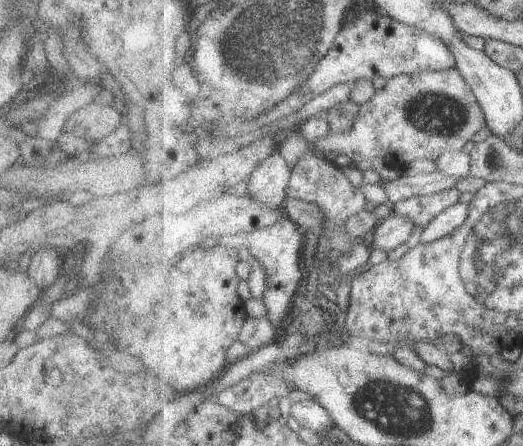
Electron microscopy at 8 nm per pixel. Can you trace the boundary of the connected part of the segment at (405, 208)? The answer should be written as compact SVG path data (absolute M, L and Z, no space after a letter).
M457 188L446 189L434 194L416 196L406 201L400 201L391 205L391 207L395 214L406 216L406 218L414 220L416 226L425 229L442 212L458 204L462 194Z

